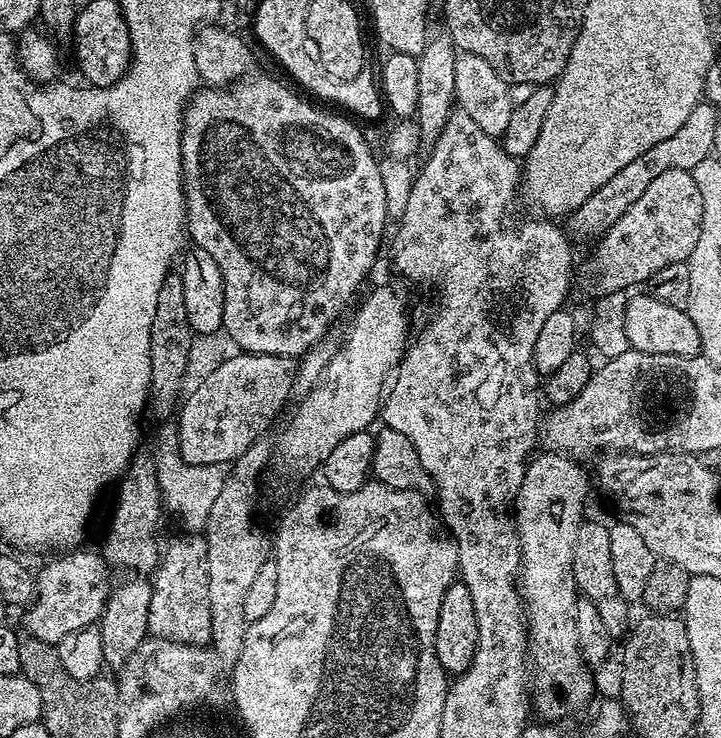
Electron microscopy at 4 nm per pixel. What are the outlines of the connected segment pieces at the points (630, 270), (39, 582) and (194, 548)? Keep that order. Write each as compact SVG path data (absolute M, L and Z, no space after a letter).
M666 170L666 174L658 174L658 178L646 186L642 198L638 198L638 202L634 202L634 206L630 206L630 210L626 210L626 214L622 214L622 218L618 218L618 222L614 222L614 226L599 237L595 245L596 253L584 268L584 280L596 294L631 290L635 284L643 285L665 266L688 261L690 254L694 254L694 246L698 246L698 234L702 234L702 194L698 185L691 172Z
M84 550L61 555L64 556L61 560L52 561L41 570L40 574L38 572L35 577L35 600L27 606L24 612L26 614L23 631L27 635L55 646L71 632L91 628L99 621L110 591L109 569L99 551L80 551Z
M183 533L163 547L152 579L148 633L151 637L205 647L211 636L207 590L207 542L203 535Z

